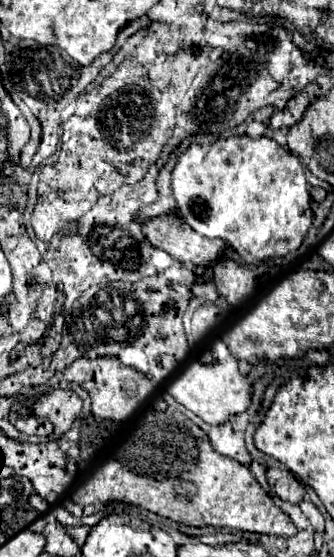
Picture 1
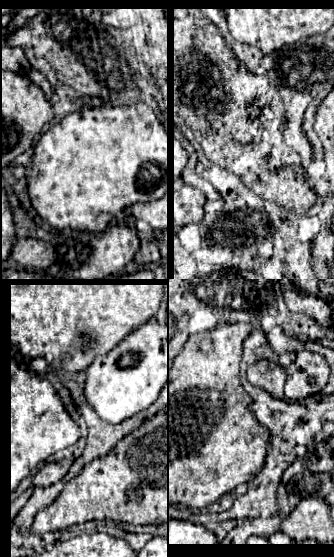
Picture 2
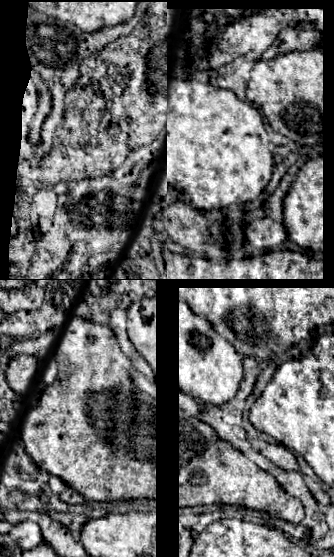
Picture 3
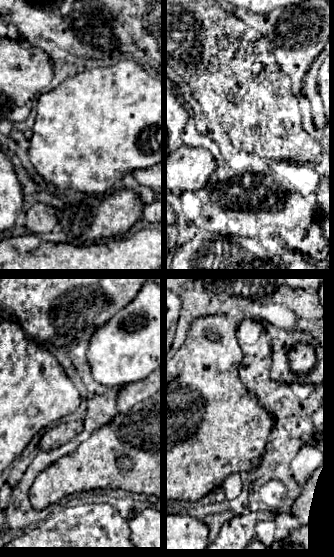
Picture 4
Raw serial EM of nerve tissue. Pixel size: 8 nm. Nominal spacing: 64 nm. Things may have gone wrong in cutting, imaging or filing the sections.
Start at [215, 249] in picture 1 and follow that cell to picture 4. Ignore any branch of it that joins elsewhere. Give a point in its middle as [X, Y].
[186, 170]

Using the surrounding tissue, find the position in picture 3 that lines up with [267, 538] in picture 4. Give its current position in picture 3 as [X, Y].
[22, 539]

